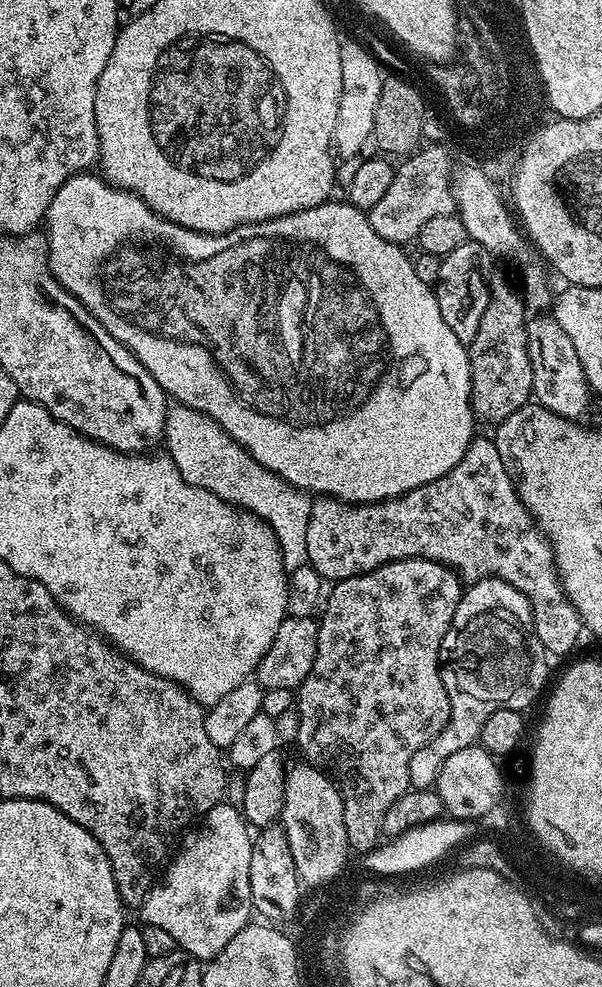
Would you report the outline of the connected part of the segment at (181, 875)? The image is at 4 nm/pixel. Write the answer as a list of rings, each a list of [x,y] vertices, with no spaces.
[[[227,802],[216,804],[205,812],[199,824],[196,837],[175,853],[138,912],[144,915],[144,924],[167,930],[177,949],[201,962],[208,962],[253,919],[250,894],[253,837],[243,811]]]

